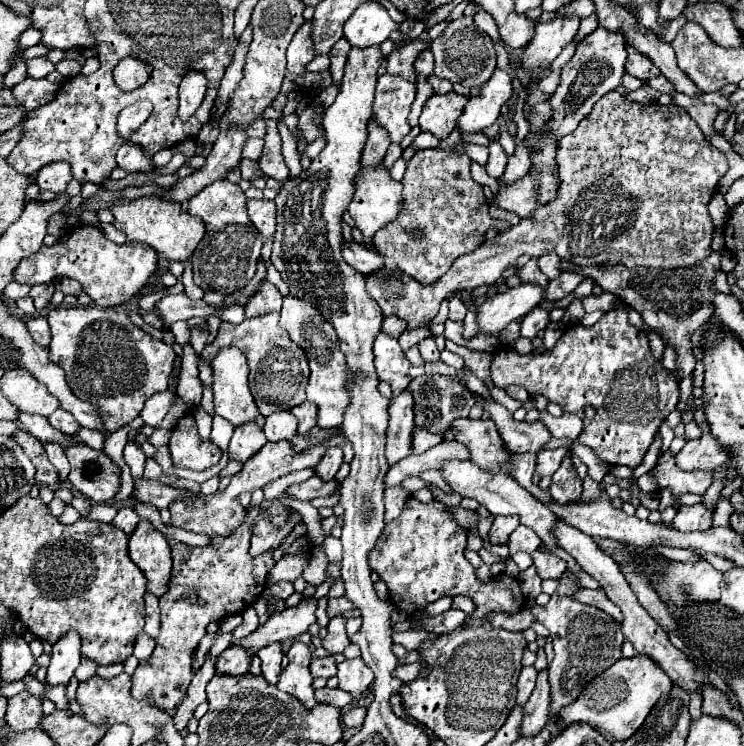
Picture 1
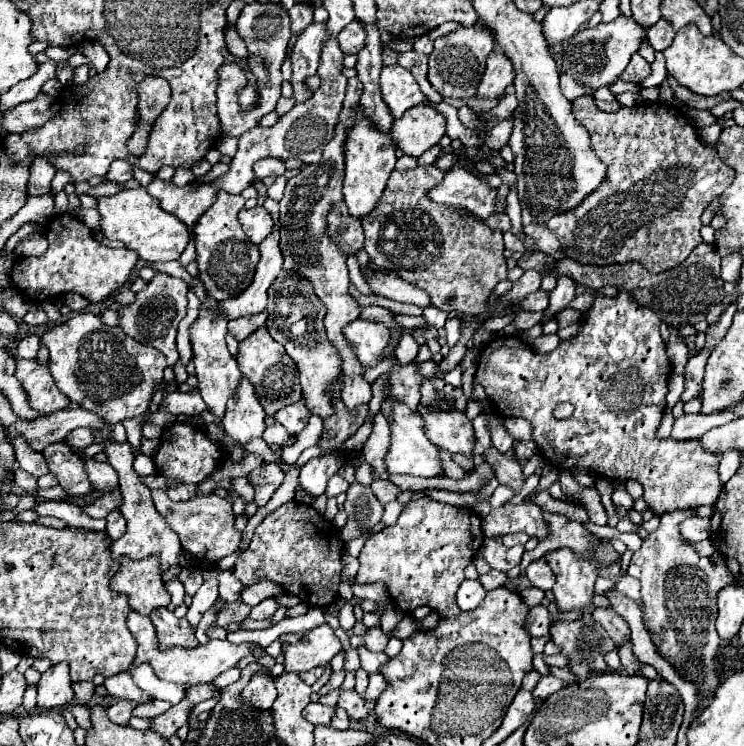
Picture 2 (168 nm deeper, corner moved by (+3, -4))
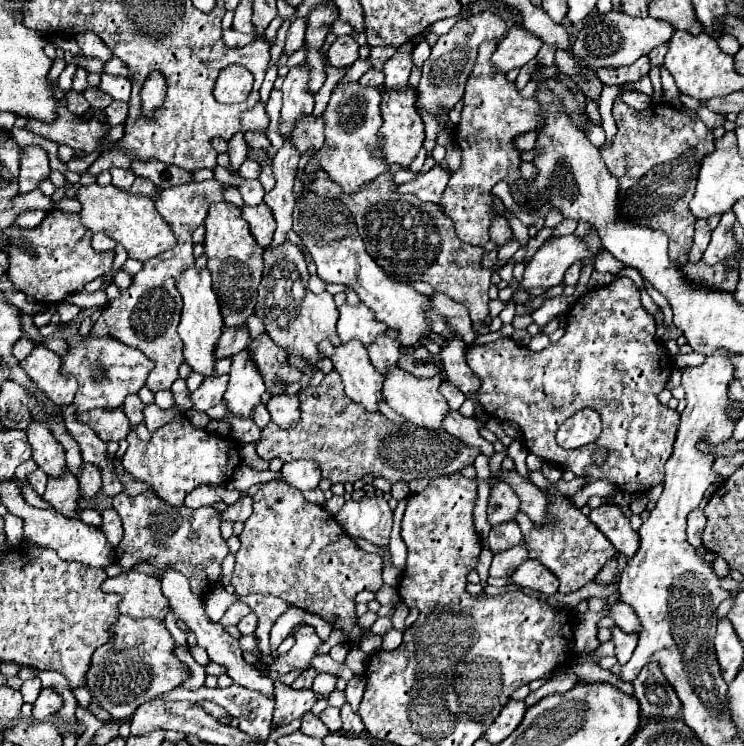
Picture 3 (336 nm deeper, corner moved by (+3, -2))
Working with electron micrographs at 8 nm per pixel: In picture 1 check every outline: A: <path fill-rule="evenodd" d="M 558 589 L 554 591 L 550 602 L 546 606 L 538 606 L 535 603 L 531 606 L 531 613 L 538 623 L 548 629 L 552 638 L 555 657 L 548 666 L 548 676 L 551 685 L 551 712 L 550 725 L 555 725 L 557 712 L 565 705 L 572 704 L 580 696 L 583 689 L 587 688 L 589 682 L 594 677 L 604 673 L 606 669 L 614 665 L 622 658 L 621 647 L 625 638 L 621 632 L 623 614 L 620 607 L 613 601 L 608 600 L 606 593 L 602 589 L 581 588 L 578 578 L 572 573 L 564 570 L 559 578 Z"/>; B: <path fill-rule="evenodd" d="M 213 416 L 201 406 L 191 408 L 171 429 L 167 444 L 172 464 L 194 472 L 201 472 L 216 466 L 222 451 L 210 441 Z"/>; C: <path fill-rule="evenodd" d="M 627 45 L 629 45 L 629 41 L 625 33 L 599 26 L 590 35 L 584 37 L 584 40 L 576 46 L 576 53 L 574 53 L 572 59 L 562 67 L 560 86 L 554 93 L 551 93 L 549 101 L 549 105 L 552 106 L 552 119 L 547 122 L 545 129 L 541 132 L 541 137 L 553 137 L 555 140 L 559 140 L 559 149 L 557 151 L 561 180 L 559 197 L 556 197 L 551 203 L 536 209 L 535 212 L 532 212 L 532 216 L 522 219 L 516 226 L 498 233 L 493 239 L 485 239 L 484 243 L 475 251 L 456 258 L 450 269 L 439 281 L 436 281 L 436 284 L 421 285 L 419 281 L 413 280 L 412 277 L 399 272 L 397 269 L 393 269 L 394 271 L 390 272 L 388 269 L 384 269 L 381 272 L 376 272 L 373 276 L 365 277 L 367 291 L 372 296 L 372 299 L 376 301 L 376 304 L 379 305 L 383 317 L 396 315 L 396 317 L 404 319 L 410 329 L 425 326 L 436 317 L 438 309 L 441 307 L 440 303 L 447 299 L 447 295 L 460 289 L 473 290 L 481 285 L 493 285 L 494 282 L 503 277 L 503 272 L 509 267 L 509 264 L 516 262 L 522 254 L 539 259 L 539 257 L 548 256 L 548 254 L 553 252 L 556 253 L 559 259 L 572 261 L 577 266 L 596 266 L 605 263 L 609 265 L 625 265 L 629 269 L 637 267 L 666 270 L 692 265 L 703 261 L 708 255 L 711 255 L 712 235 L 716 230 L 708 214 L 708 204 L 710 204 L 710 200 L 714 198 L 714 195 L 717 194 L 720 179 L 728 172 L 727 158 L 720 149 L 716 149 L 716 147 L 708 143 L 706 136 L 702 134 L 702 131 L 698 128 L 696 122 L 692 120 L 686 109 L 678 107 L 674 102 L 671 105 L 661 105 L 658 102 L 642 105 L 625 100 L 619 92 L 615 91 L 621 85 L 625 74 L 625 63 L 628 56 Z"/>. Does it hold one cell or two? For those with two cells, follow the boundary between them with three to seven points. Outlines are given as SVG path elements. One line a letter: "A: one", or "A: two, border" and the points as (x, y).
A: two, border (580, 587), (574, 594), (576, 599), (585, 604), (600, 608), (620, 623)
B: two, border (189, 412), (195, 421), (198, 434), (204, 440), (209, 440)
C: two, border (614, 90), (606, 92), (573, 130), (558, 139)

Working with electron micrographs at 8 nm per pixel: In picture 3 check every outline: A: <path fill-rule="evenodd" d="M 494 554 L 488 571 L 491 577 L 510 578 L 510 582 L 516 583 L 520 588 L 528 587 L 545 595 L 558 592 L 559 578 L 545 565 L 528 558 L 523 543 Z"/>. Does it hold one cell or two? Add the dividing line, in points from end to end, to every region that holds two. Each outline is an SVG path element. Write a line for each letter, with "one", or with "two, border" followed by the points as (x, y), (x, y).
A: two, border (527, 557), (518, 567), (510, 577)

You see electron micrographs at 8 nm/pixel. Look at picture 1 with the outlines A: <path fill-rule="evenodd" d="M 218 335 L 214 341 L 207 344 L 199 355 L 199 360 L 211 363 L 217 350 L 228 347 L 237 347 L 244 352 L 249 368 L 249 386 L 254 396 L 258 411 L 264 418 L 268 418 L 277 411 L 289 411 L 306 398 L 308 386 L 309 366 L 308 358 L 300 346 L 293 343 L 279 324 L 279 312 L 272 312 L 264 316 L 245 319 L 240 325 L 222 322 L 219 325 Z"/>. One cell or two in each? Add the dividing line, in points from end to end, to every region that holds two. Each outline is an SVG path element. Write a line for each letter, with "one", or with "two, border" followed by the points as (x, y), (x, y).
A: one

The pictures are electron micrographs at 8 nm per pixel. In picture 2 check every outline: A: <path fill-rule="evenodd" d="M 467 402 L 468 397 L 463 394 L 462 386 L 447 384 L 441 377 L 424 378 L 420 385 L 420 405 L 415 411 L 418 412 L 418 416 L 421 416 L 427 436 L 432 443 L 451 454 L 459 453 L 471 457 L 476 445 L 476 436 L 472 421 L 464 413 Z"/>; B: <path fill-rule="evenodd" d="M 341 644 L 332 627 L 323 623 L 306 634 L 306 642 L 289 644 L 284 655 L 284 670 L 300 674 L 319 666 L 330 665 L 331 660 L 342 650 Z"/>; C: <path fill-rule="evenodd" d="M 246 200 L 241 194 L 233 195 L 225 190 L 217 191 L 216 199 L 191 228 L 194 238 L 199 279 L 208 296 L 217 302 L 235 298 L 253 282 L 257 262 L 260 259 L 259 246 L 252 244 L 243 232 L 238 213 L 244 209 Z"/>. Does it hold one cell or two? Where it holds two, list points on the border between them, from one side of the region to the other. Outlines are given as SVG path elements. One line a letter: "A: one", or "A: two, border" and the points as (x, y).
A: two, border (420, 405), (433, 409), (455, 409), (463, 412)
B: one
C: one

